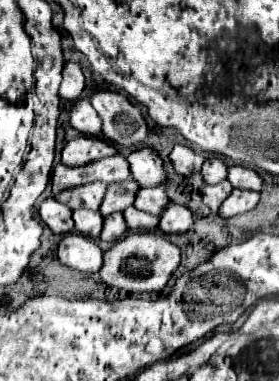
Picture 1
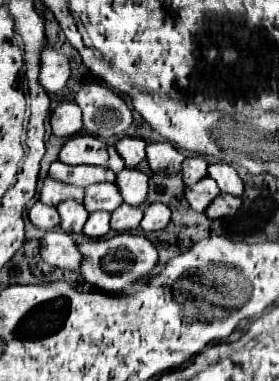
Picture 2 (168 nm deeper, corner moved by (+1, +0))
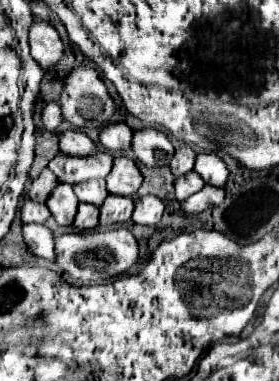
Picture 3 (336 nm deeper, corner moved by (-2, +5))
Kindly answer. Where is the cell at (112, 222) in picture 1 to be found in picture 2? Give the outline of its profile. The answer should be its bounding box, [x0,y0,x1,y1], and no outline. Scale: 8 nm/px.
[83,211,111,239]

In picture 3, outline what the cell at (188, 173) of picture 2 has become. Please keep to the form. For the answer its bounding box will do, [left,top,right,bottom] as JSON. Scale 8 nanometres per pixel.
[170,146,196,176]

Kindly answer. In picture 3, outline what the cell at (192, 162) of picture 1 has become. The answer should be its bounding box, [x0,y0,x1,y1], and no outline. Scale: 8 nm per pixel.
[132,126,174,168]

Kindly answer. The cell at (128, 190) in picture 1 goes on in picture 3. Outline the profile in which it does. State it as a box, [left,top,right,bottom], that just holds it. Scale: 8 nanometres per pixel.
[74,180,108,206]

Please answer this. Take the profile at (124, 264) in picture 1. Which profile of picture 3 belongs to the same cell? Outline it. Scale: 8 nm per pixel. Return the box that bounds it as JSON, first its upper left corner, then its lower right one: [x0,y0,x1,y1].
[54,228,138,282]

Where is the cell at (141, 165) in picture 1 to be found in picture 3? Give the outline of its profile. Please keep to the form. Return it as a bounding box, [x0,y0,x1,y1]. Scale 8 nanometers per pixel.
[98,122,132,150]

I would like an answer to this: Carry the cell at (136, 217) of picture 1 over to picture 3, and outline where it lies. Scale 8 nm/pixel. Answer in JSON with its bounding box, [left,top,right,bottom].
[100,196,134,226]

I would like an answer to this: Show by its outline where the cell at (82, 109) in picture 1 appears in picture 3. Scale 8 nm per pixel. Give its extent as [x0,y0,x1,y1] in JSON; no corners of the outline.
[42,100,62,132]

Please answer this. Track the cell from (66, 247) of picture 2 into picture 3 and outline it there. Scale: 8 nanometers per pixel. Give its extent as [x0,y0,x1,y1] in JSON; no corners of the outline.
[22,224,54,260]

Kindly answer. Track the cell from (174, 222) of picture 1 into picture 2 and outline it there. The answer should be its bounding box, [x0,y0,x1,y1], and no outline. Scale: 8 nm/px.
[141,203,171,231]

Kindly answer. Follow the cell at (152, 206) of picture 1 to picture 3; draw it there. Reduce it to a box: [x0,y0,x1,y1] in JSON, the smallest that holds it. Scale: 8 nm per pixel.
[106,154,142,196]

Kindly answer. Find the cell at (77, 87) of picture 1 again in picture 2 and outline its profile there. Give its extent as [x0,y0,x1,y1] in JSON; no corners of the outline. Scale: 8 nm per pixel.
[39,47,71,93]

